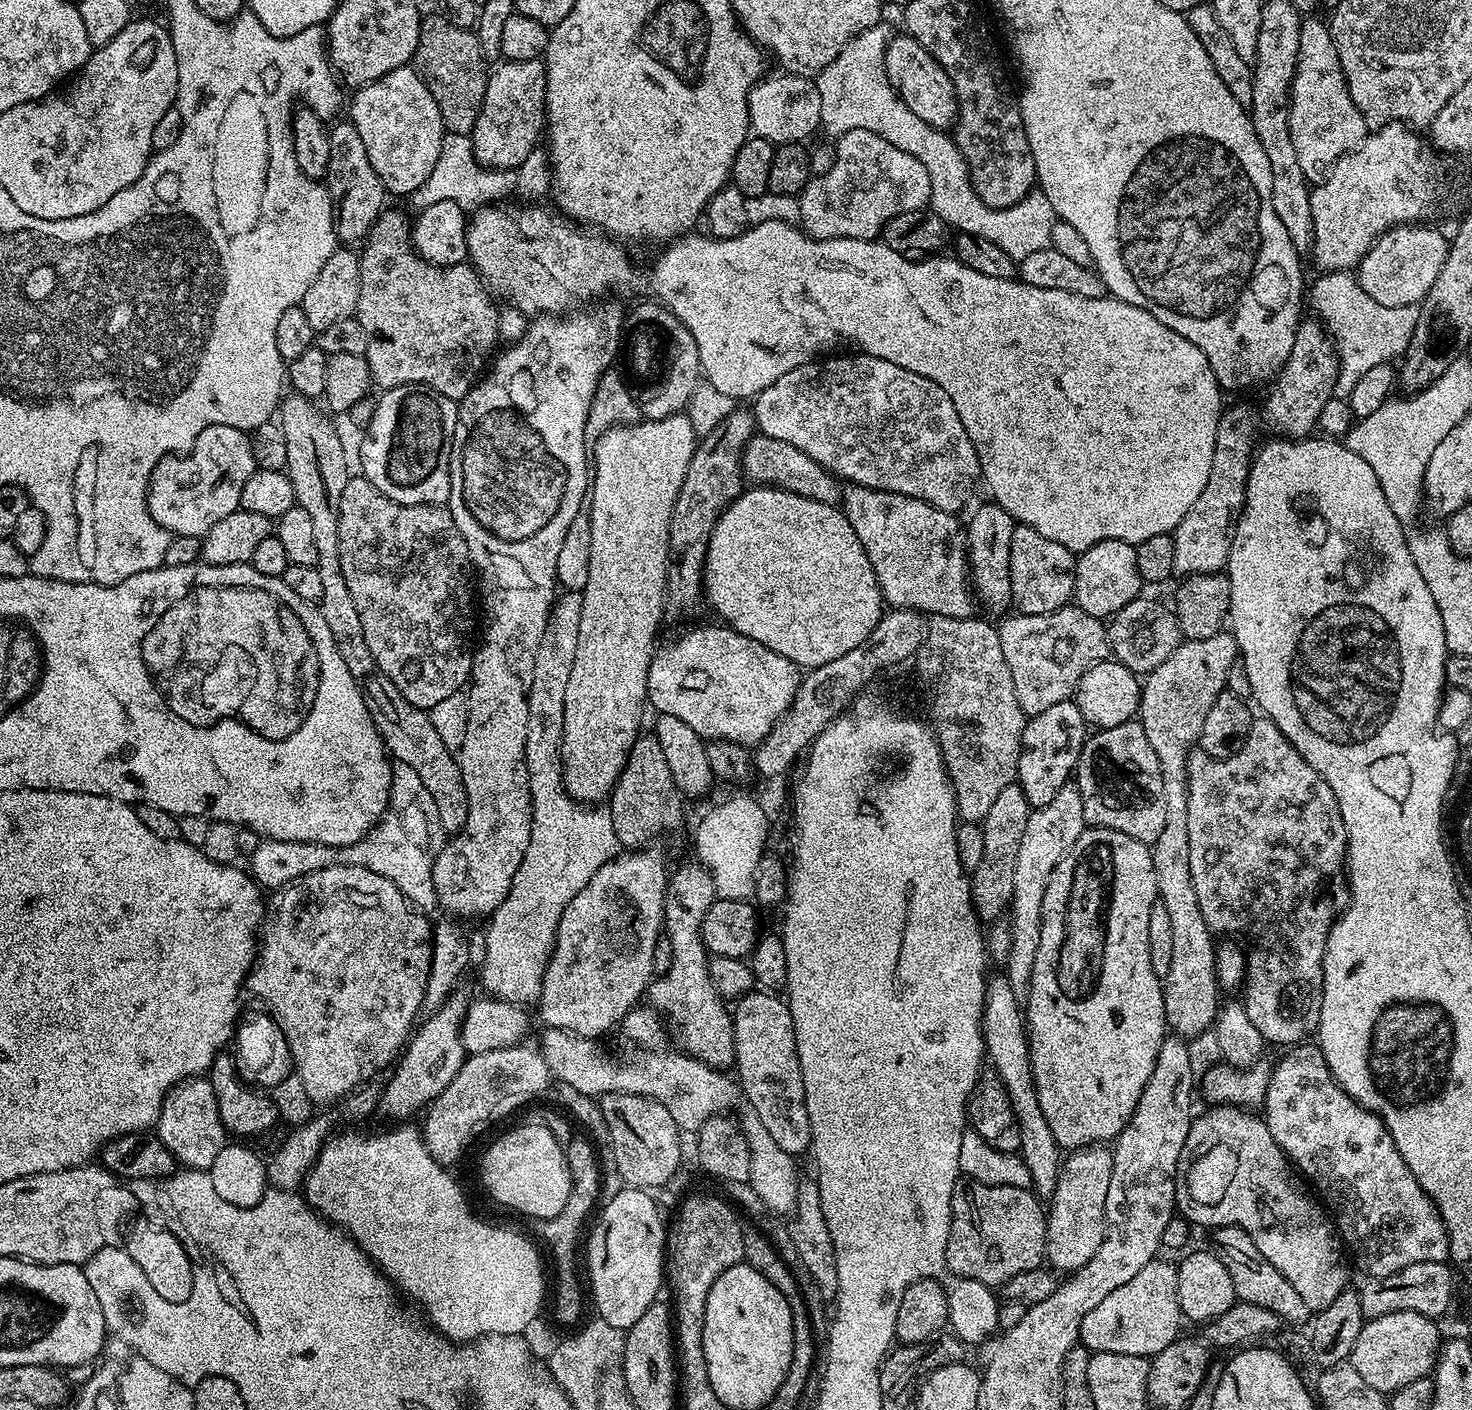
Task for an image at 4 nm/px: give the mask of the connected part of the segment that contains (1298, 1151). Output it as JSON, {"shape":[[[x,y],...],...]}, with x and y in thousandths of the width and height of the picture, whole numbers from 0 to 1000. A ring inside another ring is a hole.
{"shape":[[[889,742],[878,743],[876,745],[878,747],[868,757],[863,758],[861,765],[857,794],[865,810],[868,810],[868,813],[882,829],[884,835],[886,833],[891,836],[892,841],[897,845],[896,850],[899,856],[906,866],[907,873],[912,884],[918,887],[922,898],[929,902],[927,904],[934,906],[944,905],[945,902],[961,898],[963,895],[982,896],[985,891],[984,872],[981,870],[978,857],[954,827],[952,818],[947,807],[943,804],[940,794],[914,777],[905,763],[896,743],[886,743]]]}

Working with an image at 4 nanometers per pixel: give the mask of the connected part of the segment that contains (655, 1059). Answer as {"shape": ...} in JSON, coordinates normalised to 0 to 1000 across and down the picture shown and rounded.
{"shape":[[[372,729],[365,738],[370,747],[373,761],[378,767],[387,768],[394,773],[397,779],[408,779],[415,774],[427,774],[429,777],[440,777],[452,784],[463,804],[473,804],[478,796],[487,790],[494,789],[504,777],[504,772],[497,762],[483,757],[467,748],[453,749],[449,745],[440,745],[433,752],[418,752],[407,743],[404,737],[392,735],[382,729]]]}

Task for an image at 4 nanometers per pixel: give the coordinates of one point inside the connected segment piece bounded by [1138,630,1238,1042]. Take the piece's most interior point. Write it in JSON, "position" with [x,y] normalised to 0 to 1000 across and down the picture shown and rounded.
{"position":[798,497]}

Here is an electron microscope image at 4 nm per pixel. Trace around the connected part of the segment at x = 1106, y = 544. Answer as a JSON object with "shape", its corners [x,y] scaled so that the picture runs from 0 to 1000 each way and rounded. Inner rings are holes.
{"shape":[[[749,383],[731,394],[730,410],[730,430],[738,433],[738,435],[755,438],[768,426],[775,422],[776,412],[773,407],[773,396],[770,387],[764,383]]]}

